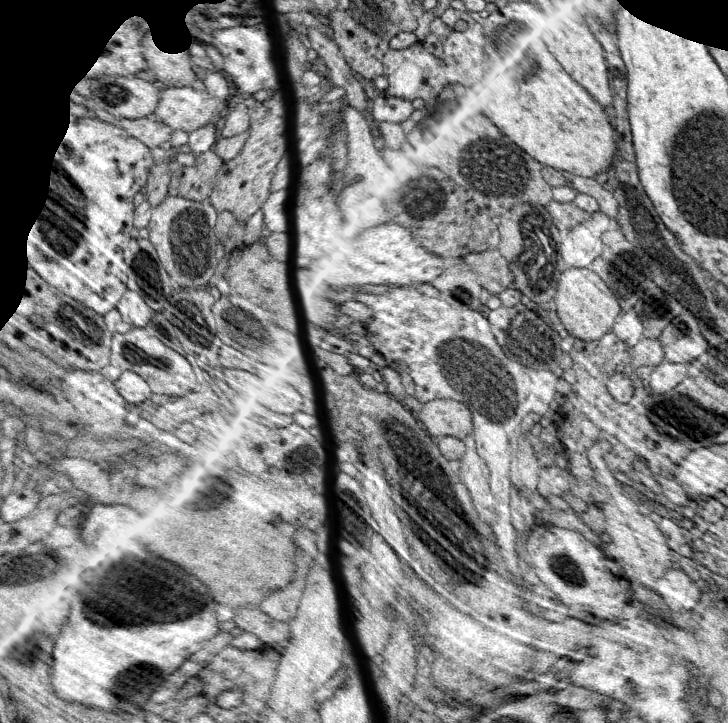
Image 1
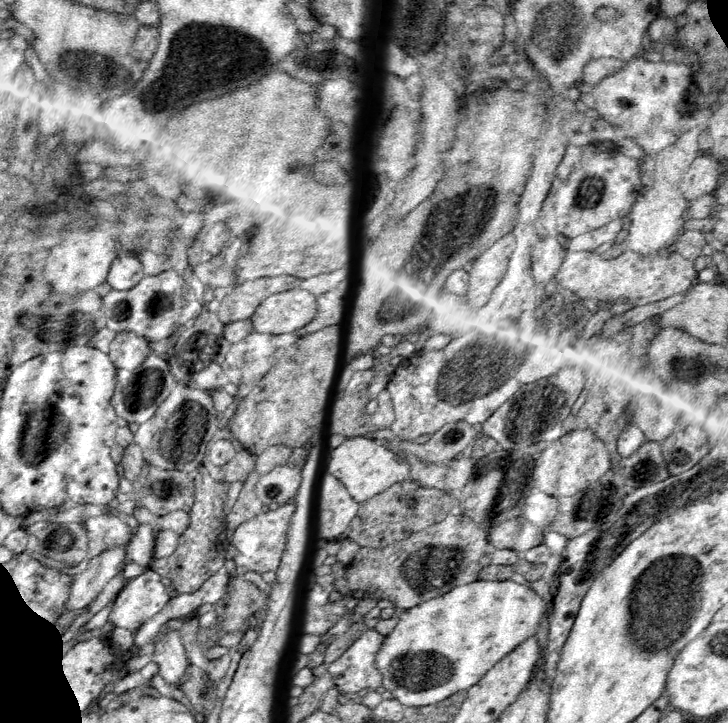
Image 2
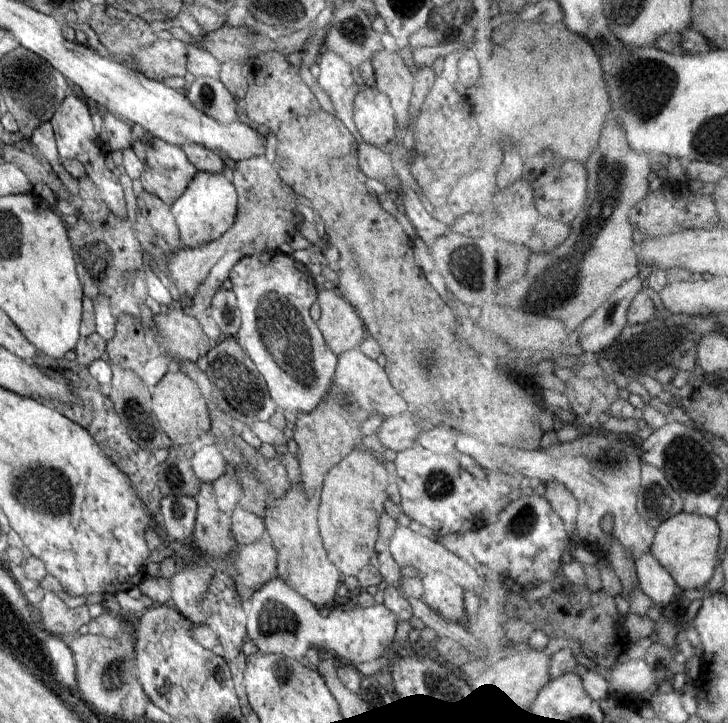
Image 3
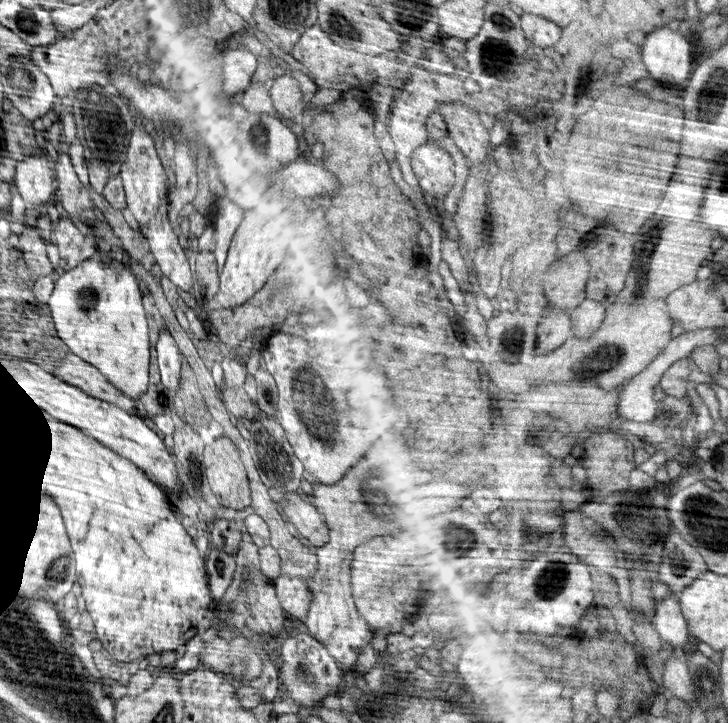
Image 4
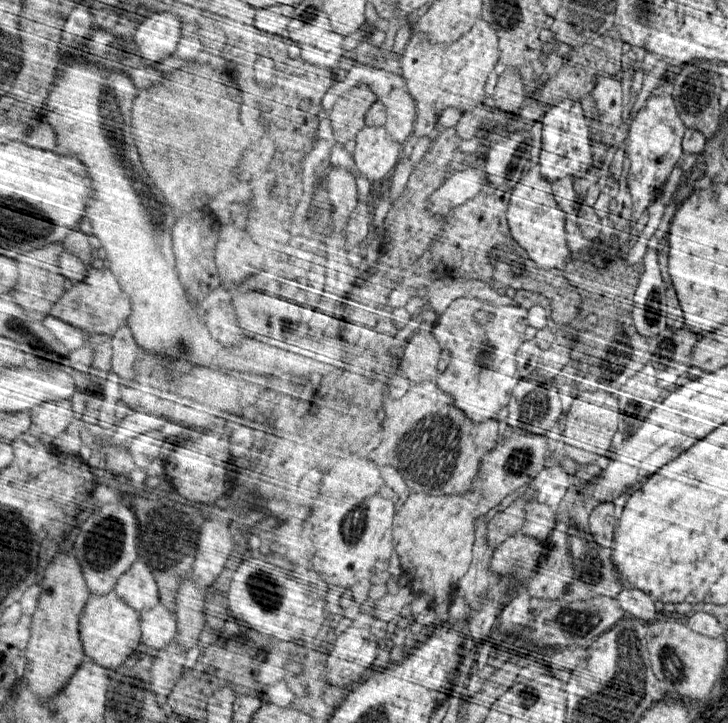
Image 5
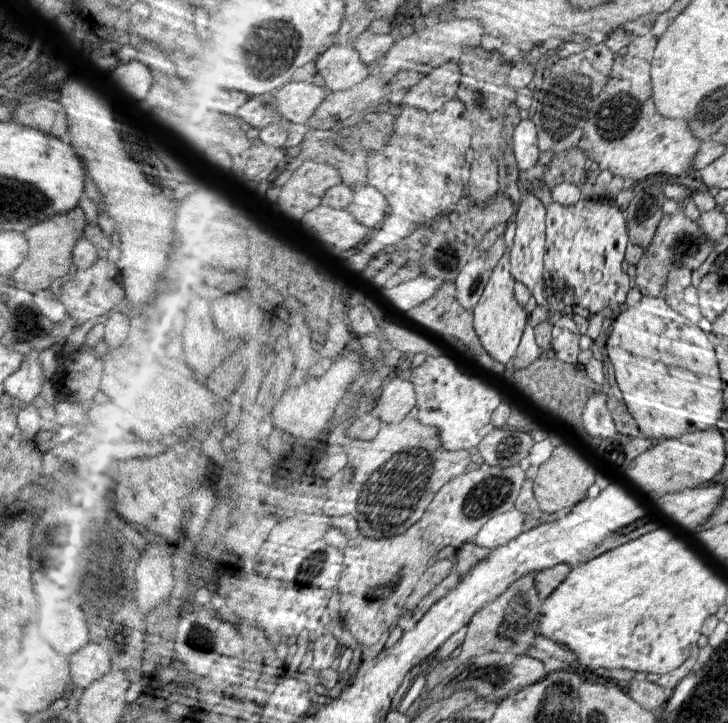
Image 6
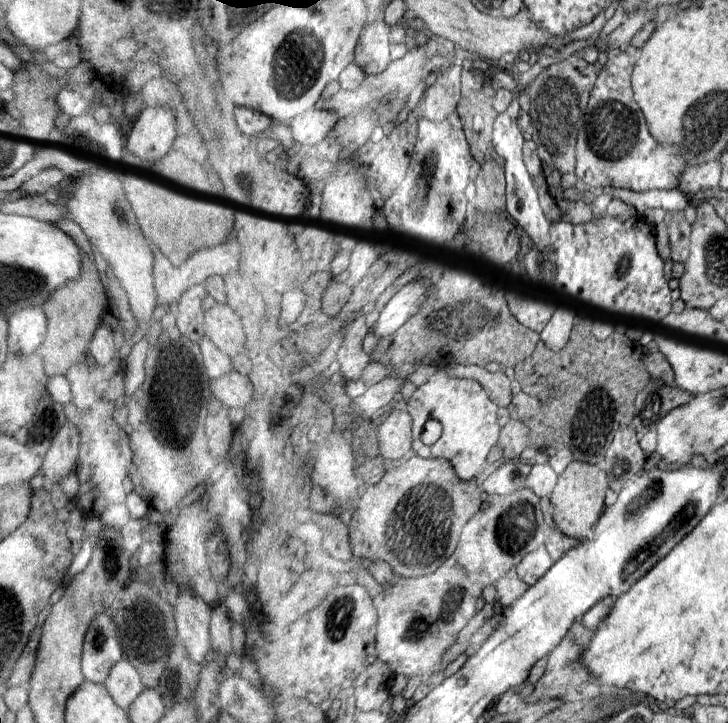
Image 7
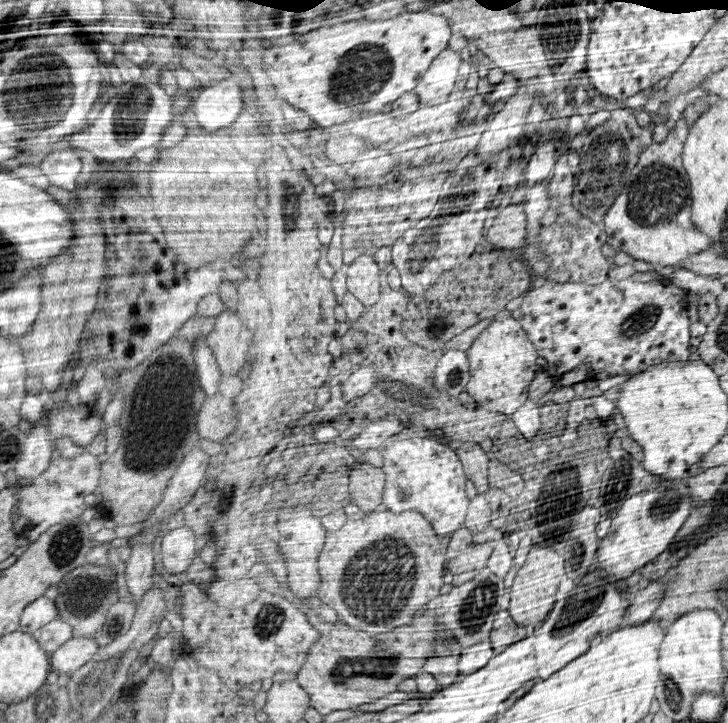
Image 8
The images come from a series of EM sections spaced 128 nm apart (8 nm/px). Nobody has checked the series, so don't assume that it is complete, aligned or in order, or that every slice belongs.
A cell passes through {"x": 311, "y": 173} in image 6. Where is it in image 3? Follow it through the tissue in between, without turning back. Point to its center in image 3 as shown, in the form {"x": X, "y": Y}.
{"x": 393, "y": 79}

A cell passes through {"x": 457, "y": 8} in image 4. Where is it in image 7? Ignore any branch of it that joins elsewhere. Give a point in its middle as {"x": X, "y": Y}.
{"x": 309, "y": 128}

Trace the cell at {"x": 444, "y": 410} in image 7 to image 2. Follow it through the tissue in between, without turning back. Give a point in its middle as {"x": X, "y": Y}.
{"x": 466, "y": 382}

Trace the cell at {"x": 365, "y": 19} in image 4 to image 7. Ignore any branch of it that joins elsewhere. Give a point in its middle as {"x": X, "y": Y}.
{"x": 444, "y": 90}

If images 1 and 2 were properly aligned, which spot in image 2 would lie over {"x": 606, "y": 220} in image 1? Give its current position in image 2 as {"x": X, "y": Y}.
{"x": 565, "y": 549}

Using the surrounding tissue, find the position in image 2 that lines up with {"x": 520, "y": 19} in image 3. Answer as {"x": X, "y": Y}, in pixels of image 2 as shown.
{"x": 167, "y": 185}

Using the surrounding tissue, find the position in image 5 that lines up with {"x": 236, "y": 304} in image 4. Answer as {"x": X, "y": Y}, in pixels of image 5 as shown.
{"x": 561, "y": 266}

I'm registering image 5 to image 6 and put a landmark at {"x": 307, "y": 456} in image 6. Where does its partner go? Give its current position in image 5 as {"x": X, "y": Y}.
{"x": 339, "y": 409}

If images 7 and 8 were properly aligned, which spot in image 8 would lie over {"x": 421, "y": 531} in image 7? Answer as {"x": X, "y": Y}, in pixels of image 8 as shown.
{"x": 381, "y": 589}

